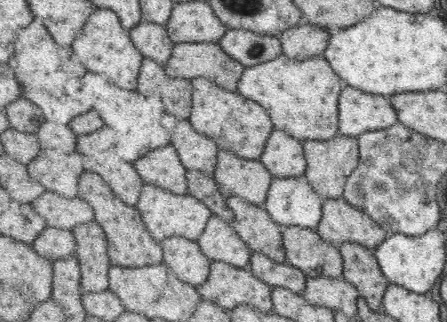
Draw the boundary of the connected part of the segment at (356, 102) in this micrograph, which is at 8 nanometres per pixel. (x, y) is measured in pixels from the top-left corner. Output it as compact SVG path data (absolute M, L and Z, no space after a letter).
M343 84L339 95L339 134L357 137L367 130L383 130L398 124L391 101Z

